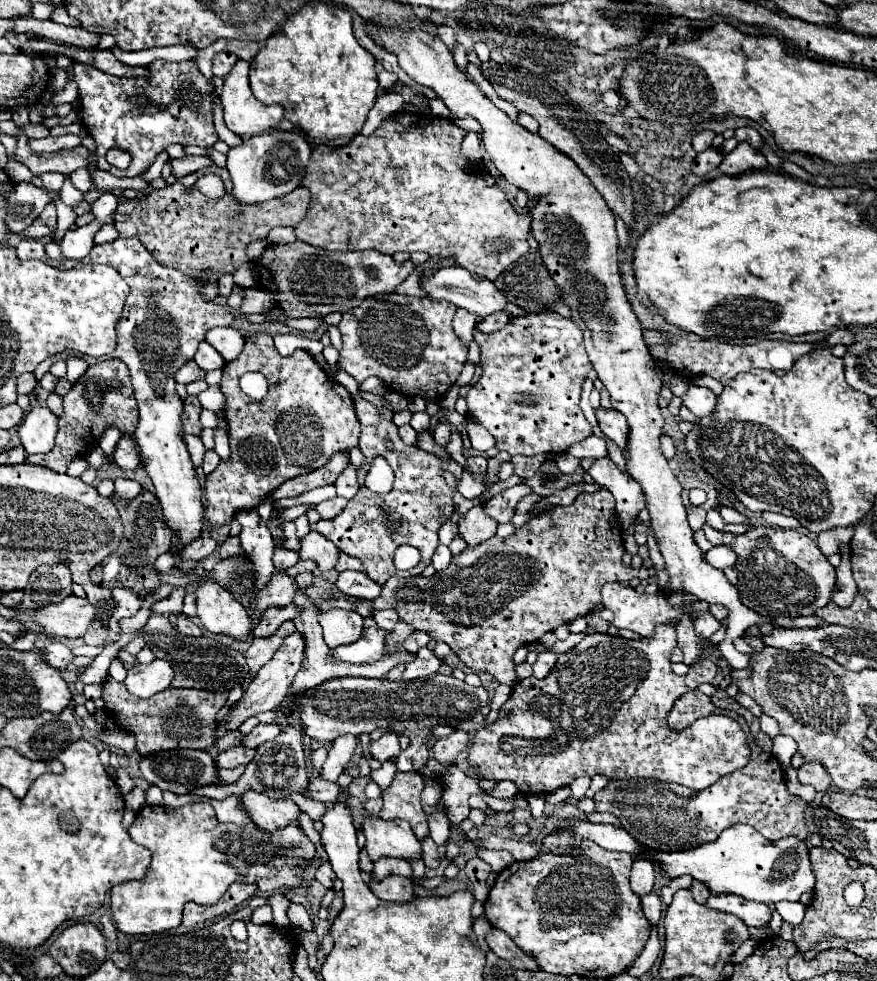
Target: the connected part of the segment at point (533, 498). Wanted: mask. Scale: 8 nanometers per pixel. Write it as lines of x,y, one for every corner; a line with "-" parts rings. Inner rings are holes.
529,494
524,497
515,508
515,514
526,514
529,512
535,504
537,504
541,500
541,497
536,494

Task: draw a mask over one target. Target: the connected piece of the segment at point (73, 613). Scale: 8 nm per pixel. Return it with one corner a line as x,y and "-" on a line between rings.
69,595
57,605
47,605
41,607
33,613
33,621
39,625
41,633
51,637
51,639
77,639
83,637
87,627
91,625
95,613
105,611
105,609
115,609
113,603
103,605
103,607
93,607
87,599

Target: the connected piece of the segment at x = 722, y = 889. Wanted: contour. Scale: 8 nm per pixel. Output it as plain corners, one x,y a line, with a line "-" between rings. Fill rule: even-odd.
735,825
725,829
717,841
699,845
687,851
651,851
643,849
639,859
649,859
661,865
665,877
675,879
681,875
691,875
695,881
707,885
713,895
731,893
745,901
759,901
773,905
777,901
799,901
803,893
813,891
815,875
809,863
809,847
805,841
787,837
777,843
767,843
751,825

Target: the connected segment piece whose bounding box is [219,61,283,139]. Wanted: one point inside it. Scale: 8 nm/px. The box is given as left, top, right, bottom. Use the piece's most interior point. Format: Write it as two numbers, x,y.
245,116

